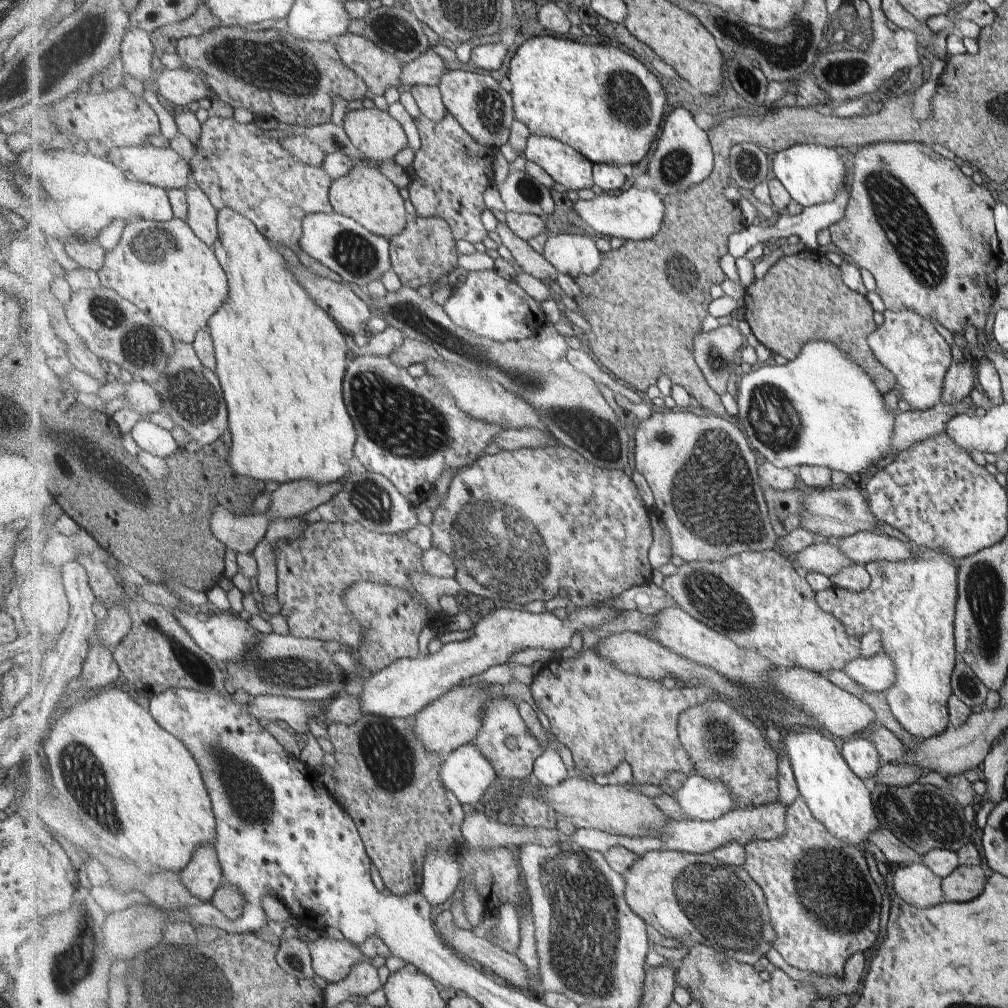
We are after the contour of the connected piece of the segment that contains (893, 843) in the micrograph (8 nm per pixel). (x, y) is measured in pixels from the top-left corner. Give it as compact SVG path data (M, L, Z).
M877 828L869 836L872 842L885 857L885 863L889 866L901 866L912 863L920 863L920 856L913 850L904 846L888 829Z

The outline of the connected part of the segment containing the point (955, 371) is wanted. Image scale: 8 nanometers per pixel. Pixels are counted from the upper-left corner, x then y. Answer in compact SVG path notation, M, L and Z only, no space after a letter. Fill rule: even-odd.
M969 357L963 362L953 362L944 376L944 387L939 402L957 403L973 389L974 366Z

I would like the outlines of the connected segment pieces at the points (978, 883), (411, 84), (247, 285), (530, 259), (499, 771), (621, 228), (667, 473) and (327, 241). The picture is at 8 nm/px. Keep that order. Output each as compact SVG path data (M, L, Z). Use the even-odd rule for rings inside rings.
M958 865L953 873L941 879L945 902L974 900L982 892L985 880L983 870L978 865Z
M430 49L424 56L404 66L402 86L398 90L411 92L418 85L438 87L449 69L449 63Z
M221 208L221 210L217 211L217 234L219 234L219 239L216 241L216 256L220 261L220 264L224 266L225 273L228 274L228 280L230 283L230 298L229 301L220 309L220 312L217 312L217 315L212 317L212 320L209 322L208 329L211 332L214 348L216 351L216 374L217 377L220 378L220 384L224 390L224 398L228 404L228 418L230 419L230 432L232 434L232 446L229 452L228 463L231 467L232 471L238 475L242 475L243 477L250 477L255 480L261 480L263 483L273 481L278 482L280 485L285 485L291 481L301 481L304 479L308 479L313 483L318 483L319 485L332 484L337 483L338 481L345 480L346 477L350 475L349 471L349 460L354 456L354 449L356 448L356 441L358 438L356 432L356 425L353 423L352 416L348 412L348 405L345 404L344 398L344 379L345 374L348 371L347 364L345 364L345 360L347 360L347 352L349 352L352 347L348 343L348 338L343 332L341 332L341 328L337 326L336 321L332 318L331 314L327 312L327 310L321 308L320 305L317 305L316 301L312 300L312 297L308 294L308 290L304 288L303 285L300 284L299 277L296 276L296 273L293 273L294 269L291 267L281 254L275 248L271 248L269 246L269 242L263 238L264 234L260 232L259 228L251 221L248 220L247 217L242 216L239 212L236 212L233 208Z
M497 222L495 232L499 235L502 244L511 252L516 263L523 272L528 273L543 283L557 278L558 271L545 258L544 254L537 254L531 244L522 240L506 222Z
M511 697L492 698L488 702L488 707L484 708L484 722L478 736L471 742L478 748L482 756L493 766L497 775L502 779L511 782L523 781L532 776L533 762L543 754L544 743L537 739L529 726L521 717L517 700ZM515 737L518 745L509 748L507 738Z
M628 186L619 196L601 194L593 200L580 200L574 204L574 212L595 232L620 239L643 241L657 236L666 220L666 205L659 191L653 188L639 190Z
M677 407L671 410L656 408L647 420L641 420L635 431L635 452L634 468L645 478L654 494L656 501L655 514L659 514L660 520L664 521L664 526L670 533L673 555L681 557L686 562L708 561L719 563L734 555L748 551L769 551L777 548L779 536L774 532L770 520L770 511L766 504L766 494L761 490L763 485L761 478L759 478L761 459L759 454L755 454L755 450L749 446L748 437L741 431L739 423L735 424L729 419L722 419L713 412L709 416L703 416L703 414L695 414L695 412L688 412L686 409Z
M314 213L304 221L304 240L301 249L325 267L357 287L380 280L392 269L390 240L370 232L353 218L340 213Z

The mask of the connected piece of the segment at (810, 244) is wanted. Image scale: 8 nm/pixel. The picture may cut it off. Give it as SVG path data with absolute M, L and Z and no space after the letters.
M842 187L840 194L829 203L805 207L799 215L783 214L770 224L773 238L797 236L808 249L819 248L817 234L824 228L830 229L845 217L850 204L850 193Z

